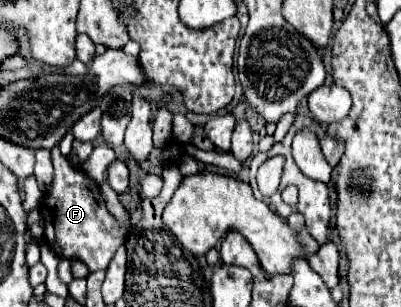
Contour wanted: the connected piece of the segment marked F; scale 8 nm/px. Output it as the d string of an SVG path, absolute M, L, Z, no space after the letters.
M52 147L54 179L50 191L44 195L40 211L44 213L44 239L54 253L68 261L82 261L90 273L106 270L116 249L124 243L126 229L108 213L100 195L100 187L80 167L74 167L68 157L60 153L60 147Z

